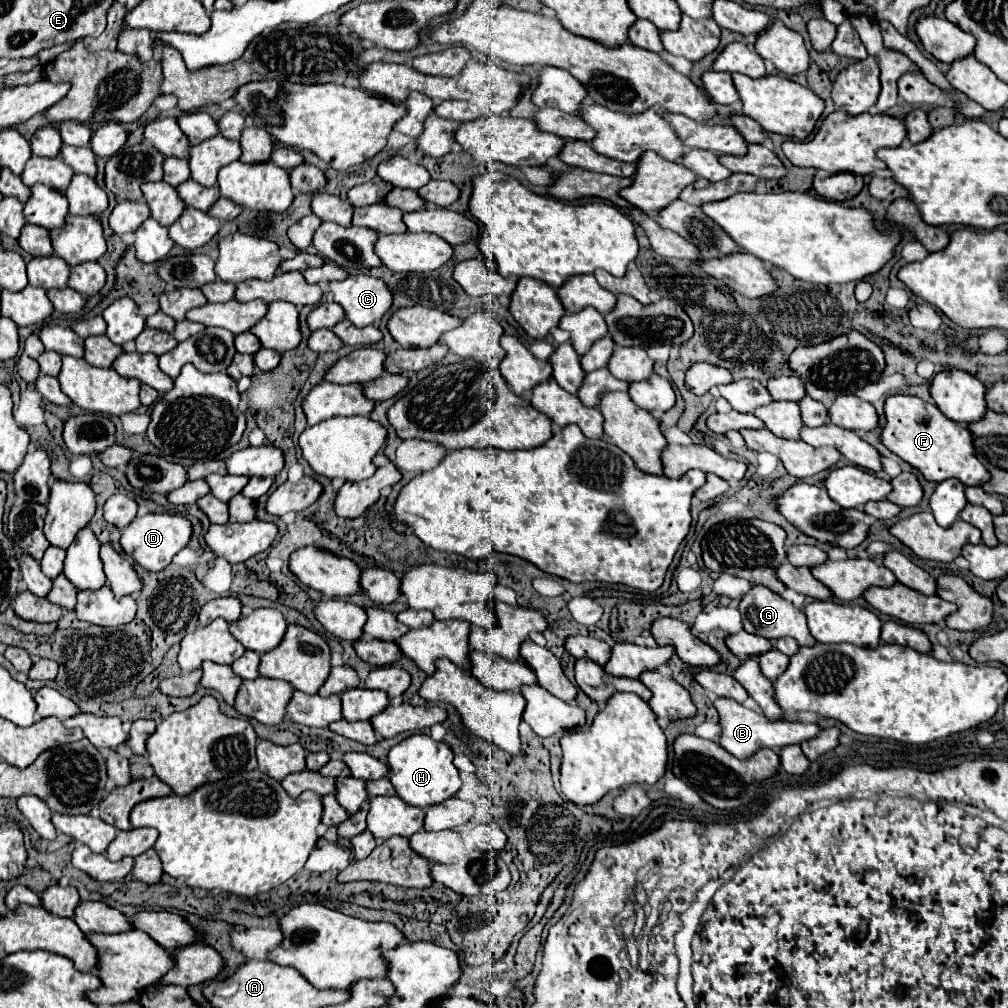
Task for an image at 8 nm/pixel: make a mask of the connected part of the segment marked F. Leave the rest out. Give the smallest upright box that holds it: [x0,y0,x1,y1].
[881,394,991,486]

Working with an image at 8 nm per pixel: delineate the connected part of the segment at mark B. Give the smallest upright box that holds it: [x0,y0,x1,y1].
[713,698,821,758]

